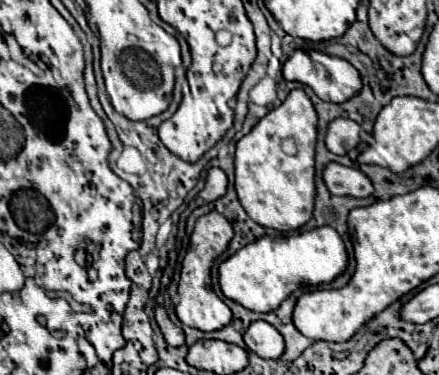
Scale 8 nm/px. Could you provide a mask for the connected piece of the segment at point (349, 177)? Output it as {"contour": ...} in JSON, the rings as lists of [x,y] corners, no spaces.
{"contour":[[[329,162],[323,170],[325,186],[335,196],[355,196],[367,198],[373,192],[371,180],[357,168],[347,168],[337,162]]]}

